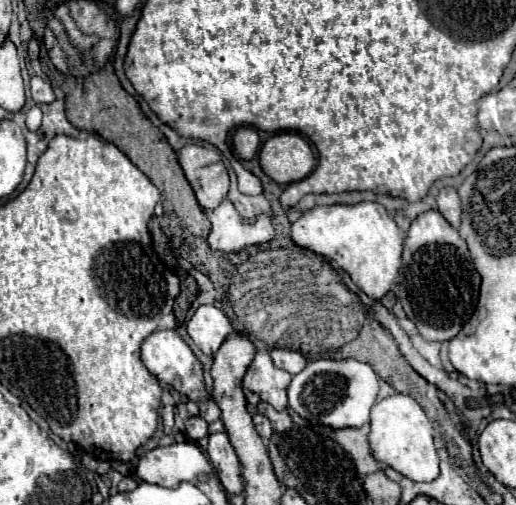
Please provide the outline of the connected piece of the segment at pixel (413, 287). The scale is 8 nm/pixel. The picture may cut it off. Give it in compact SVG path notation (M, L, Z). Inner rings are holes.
M434 209L418 215L408 229L406 243L404 243L404 255L402 255L400 279L394 287L396 297L400 299L408 319L412 319L414 325L418 327L418 333L426 341L448 341L448 339L456 337L476 309L478 289L480 289L480 275L474 269L468 247L466 247L464 239L458 235L458 231Z

